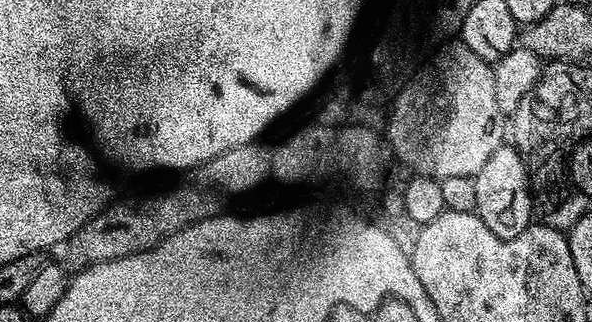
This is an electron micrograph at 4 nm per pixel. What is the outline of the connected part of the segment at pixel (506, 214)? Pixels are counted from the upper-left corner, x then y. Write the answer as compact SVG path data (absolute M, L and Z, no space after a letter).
M501 148L489 158L489 164L475 175L477 184L478 216L489 224L489 229L497 232L502 238L516 238L532 225L533 191L531 189L531 175L527 173L527 164L518 149Z

